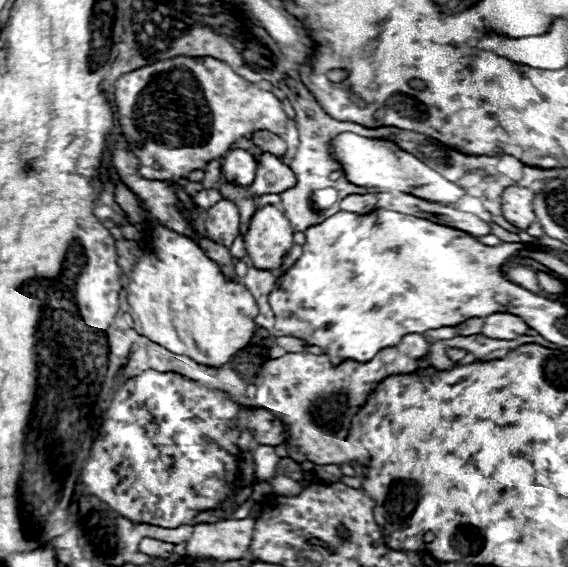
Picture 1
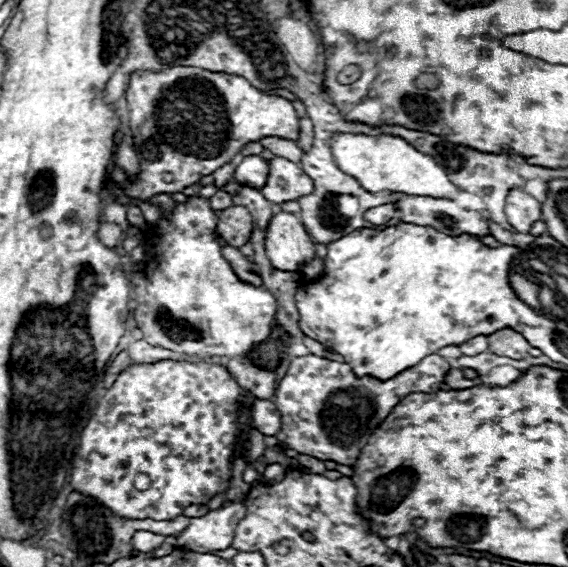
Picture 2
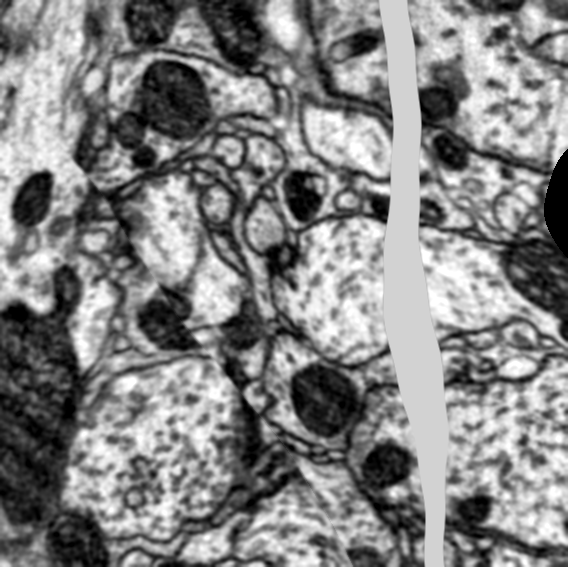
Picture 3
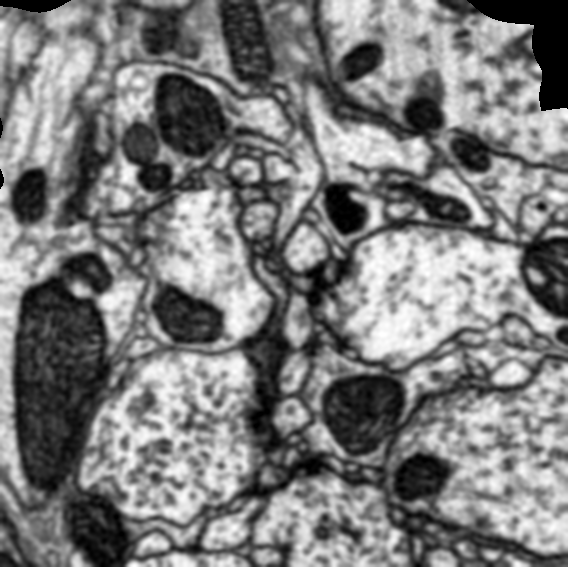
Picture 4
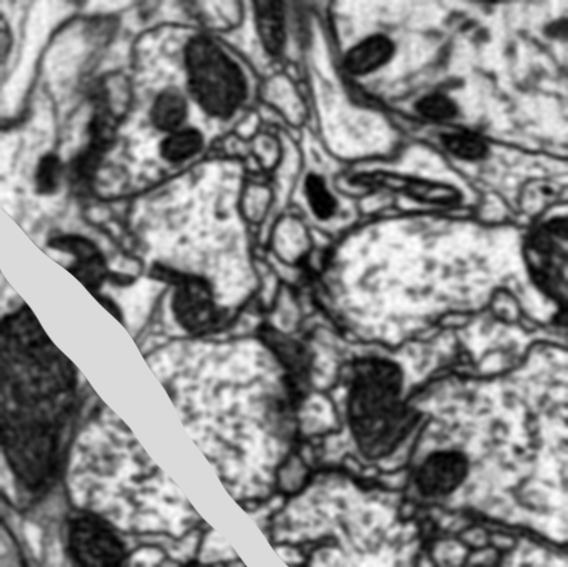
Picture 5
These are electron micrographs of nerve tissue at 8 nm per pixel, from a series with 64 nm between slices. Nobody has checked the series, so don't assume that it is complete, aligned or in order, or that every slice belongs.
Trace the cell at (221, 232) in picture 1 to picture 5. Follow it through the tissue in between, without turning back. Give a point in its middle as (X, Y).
(255, 202)

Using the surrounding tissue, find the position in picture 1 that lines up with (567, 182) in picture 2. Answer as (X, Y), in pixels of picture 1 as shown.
(566, 187)

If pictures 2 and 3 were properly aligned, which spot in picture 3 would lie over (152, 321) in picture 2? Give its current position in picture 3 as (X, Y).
(146, 327)

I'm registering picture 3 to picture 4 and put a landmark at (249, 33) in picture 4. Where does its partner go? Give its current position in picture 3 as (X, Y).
(234, 11)

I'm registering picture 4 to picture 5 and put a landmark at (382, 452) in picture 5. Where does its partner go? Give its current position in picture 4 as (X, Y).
(365, 449)

